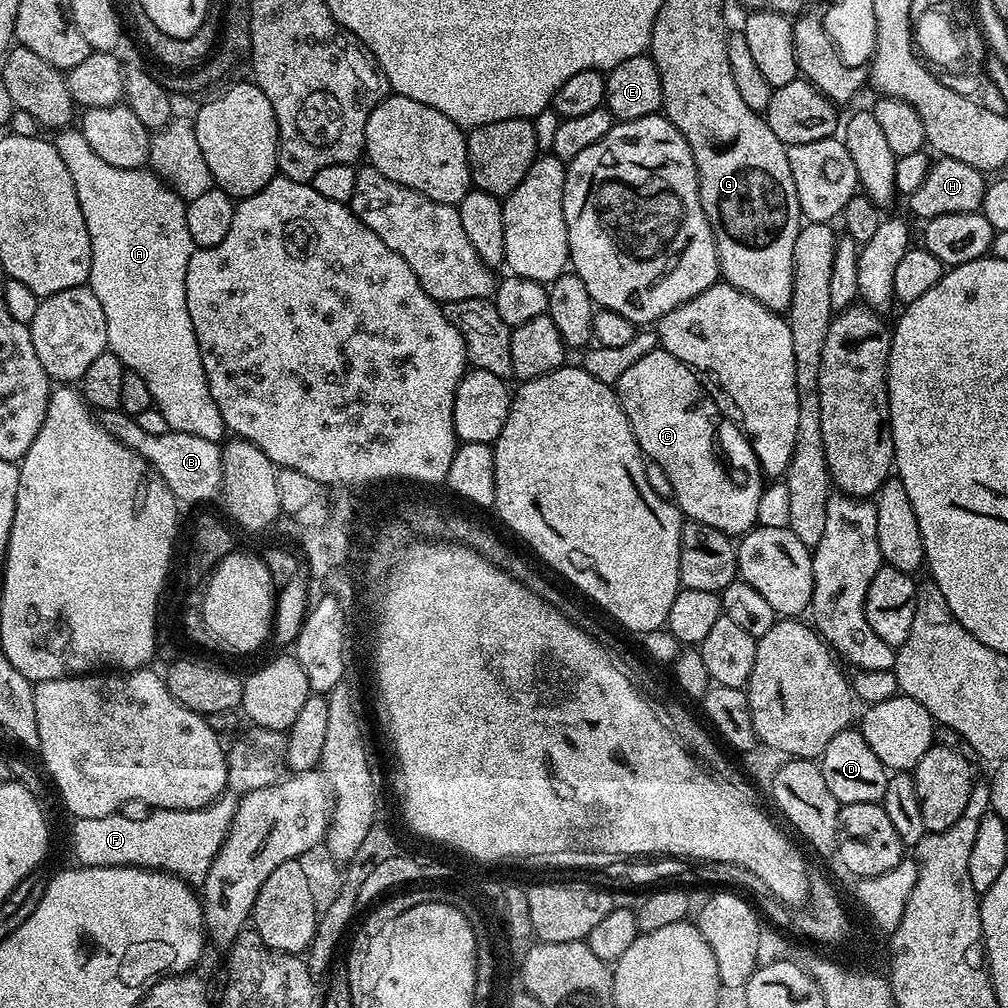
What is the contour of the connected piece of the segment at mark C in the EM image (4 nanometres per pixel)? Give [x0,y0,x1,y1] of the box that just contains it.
[614,347,766,538]

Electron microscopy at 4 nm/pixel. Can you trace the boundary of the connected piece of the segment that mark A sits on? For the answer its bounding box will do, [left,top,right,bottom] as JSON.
[54,130,226,442]

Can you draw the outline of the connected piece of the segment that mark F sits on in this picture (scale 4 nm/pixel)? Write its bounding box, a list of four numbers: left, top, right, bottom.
[72,794,237,886]

